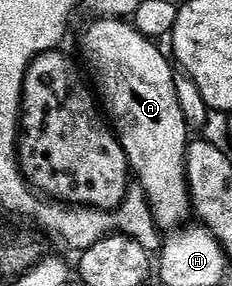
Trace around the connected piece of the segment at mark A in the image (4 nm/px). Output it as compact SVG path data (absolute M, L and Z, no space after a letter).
M100 18L91 23L82 34L81 61L84 66L86 61L88 74L90 69L97 97L118 135L118 143L124 148L137 185L150 202L159 230L173 231L192 214L186 183L188 127L176 100L175 67L167 55L167 59L162 55L158 47L161 45L145 38L129 21Z

